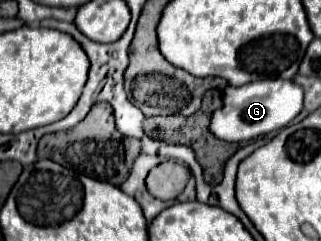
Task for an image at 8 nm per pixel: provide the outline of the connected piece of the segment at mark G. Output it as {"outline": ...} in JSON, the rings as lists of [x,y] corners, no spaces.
{"outline":[[[282,79],[252,81],[242,87],[224,89],[224,105],[216,109],[210,119],[210,133],[222,141],[248,141],[258,135],[286,127],[302,111],[302,87]]]}

